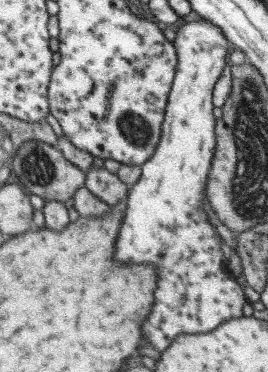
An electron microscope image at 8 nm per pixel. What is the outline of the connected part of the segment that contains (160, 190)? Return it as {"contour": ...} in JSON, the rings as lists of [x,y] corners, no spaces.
{"contour":[[[207,19],[183,24],[175,34],[172,43],[177,64],[167,96],[160,139],[148,161],[140,165],[141,174],[136,183],[127,190],[126,206],[116,236],[116,251],[112,255],[116,263],[152,263],[156,267],[154,305],[148,319],[144,319],[141,343],[149,343],[160,354],[166,351],[177,335],[206,333],[216,330],[216,326],[230,319],[240,318],[246,302],[240,286],[224,263],[220,252],[221,239],[202,210],[205,183],[215,148],[214,126],[217,123],[212,116],[211,91],[226,64],[229,41],[221,29]]]}

